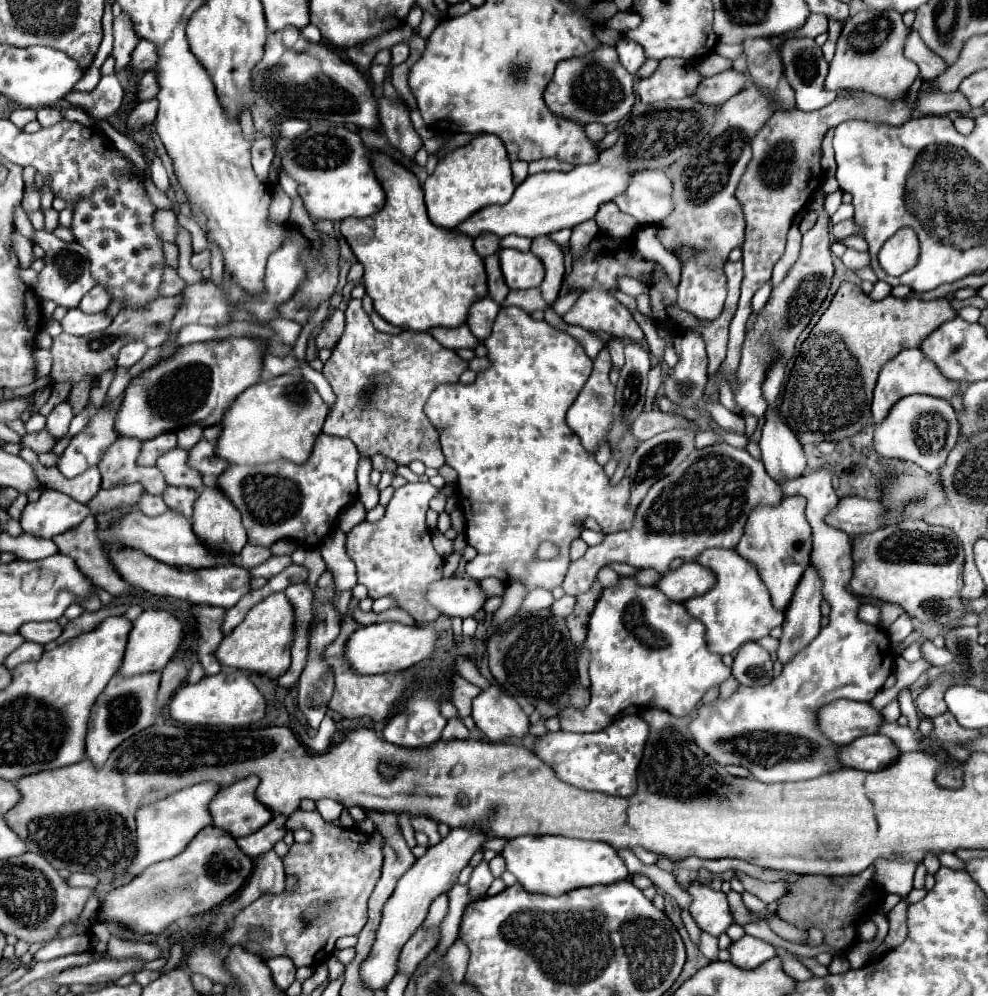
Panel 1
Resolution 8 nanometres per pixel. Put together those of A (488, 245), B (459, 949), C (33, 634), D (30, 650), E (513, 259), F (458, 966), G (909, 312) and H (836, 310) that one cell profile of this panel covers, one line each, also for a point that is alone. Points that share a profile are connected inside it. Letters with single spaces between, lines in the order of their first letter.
A
B F
C
D
E
G H

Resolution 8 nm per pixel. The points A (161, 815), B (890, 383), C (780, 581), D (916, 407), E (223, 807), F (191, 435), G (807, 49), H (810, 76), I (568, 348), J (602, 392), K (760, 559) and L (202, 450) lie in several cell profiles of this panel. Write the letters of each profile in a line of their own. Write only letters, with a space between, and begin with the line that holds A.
A
B
C K
D
E
F
G H
I
J
L

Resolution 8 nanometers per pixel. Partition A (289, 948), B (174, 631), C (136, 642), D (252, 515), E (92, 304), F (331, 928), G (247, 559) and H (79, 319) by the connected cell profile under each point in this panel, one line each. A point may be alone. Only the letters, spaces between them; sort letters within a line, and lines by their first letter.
A F
B C
D
E
G
H

